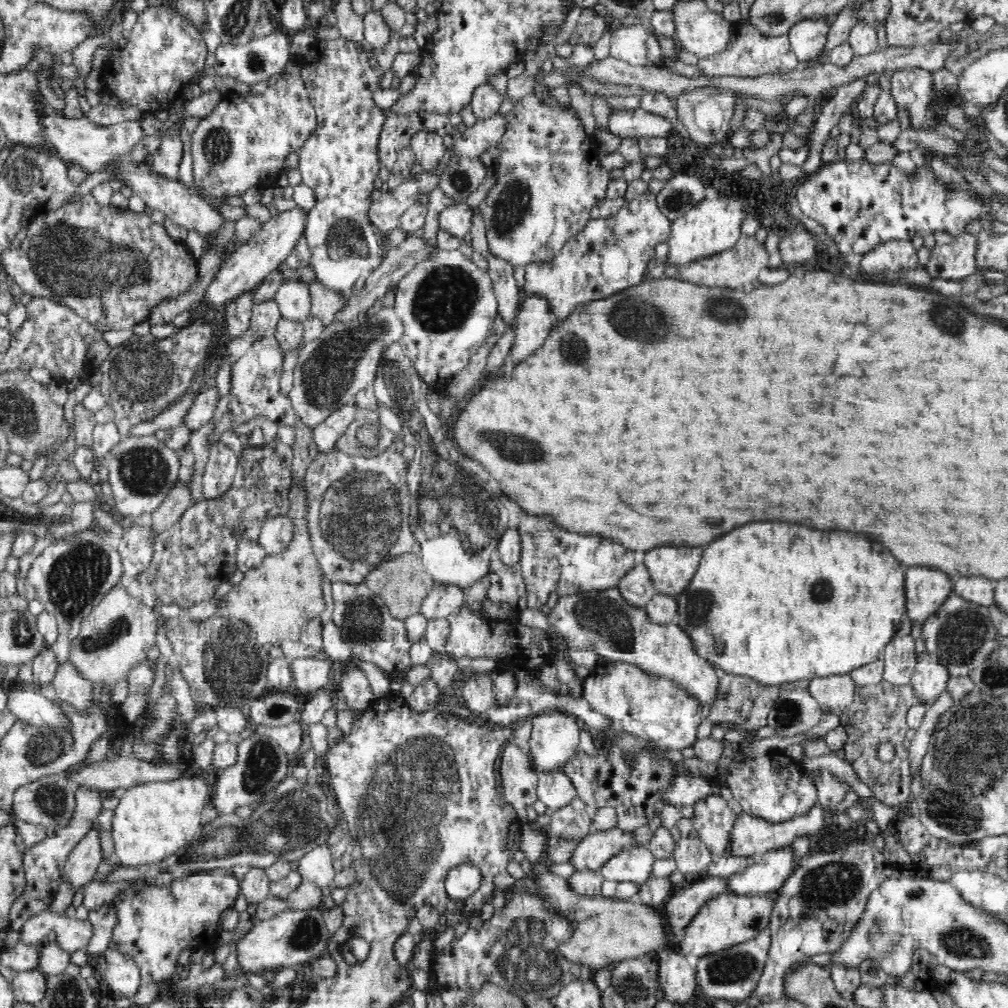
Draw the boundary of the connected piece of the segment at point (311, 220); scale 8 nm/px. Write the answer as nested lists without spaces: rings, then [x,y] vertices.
[[[404,24],[402,30],[392,33],[389,44],[384,49],[374,49],[378,66],[372,68],[368,64],[368,56],[360,50],[360,44],[344,39],[314,40],[310,50],[300,55],[302,81],[306,84],[311,103],[317,114],[316,128],[306,138],[299,150],[299,169],[303,183],[307,184],[315,196],[315,204],[309,209],[305,226],[306,244],[310,247],[308,266],[316,273],[316,280],[330,288],[332,292],[339,292],[345,301],[354,293],[354,284],[362,280],[362,276],[370,276],[377,270],[387,255],[384,247],[385,233],[370,220],[369,210],[374,190],[379,163],[378,140],[384,124],[384,112],[374,102],[374,92],[380,88],[382,76],[393,68],[394,60],[400,53],[399,42],[402,37],[414,35],[414,26]]]

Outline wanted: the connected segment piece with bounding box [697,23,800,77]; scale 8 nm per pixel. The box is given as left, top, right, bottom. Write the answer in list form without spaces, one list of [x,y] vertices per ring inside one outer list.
[[[742,23],[736,25],[733,39],[730,40],[730,48],[722,52],[720,56],[710,56],[697,62],[697,67],[701,74],[708,76],[730,76],[756,77],[768,73],[788,72],[799,66],[800,62],[792,51],[789,36],[778,36],[766,40],[756,32],[755,28],[744,27]]]

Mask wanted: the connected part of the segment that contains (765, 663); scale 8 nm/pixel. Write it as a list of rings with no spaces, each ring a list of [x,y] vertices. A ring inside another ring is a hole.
[[[756,522],[756,524],[746,524],[746,526],[740,526],[728,532],[704,548],[704,554],[702,554],[695,574],[686,588],[675,597],[678,607],[676,625],[691,639],[698,656],[707,660],[720,673],[747,676],[761,685],[778,687],[786,682],[796,682],[796,680],[849,674],[859,666],[878,660],[882,657],[884,647],[901,632],[900,620],[906,610],[910,620],[925,622],[928,617],[938,611],[942,602],[952,592],[952,584],[948,576],[944,572],[934,572],[928,568],[908,568],[906,582],[904,582],[904,572],[898,560],[894,560],[894,556],[890,556],[886,548],[882,548],[878,542],[870,542],[866,536],[858,536],[850,532],[818,532],[806,526],[796,526],[796,524],[786,524],[786,522]]]

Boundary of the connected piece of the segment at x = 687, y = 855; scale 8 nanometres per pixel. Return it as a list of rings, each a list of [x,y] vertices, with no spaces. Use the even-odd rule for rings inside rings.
[[[692,830],[686,838],[675,843],[673,858],[678,870],[690,877],[708,868],[714,855],[708,850],[704,842],[699,839],[697,830]]]

